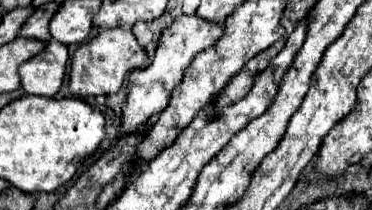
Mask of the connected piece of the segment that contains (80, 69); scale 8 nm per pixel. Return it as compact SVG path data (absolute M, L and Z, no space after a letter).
M102 30L98 36L94 36L74 52L70 68L70 92L74 96L114 94L120 90L124 78L132 70L146 66L146 62L148 56L130 30Z

